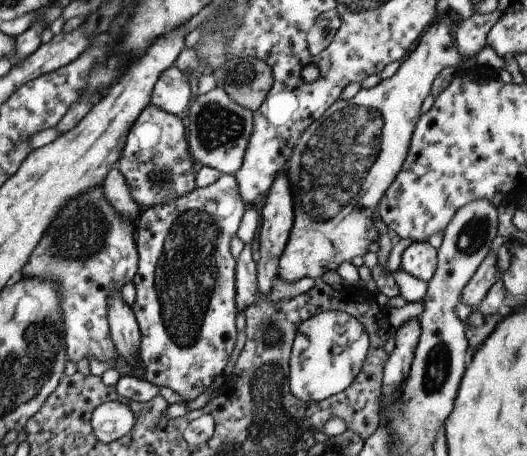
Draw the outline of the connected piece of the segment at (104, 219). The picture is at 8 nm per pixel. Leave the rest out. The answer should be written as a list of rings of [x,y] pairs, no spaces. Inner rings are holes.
[[[100,185],[98,188],[86,190],[80,196],[68,200],[56,212],[54,220],[46,226],[46,232],[42,232],[38,246],[30,252],[28,262],[22,266],[21,277],[38,278],[38,280],[46,278],[46,280],[54,280],[58,286],[60,308],[62,308],[62,330],[64,330],[62,338],[64,338],[66,359],[70,362],[78,362],[82,358],[88,361],[94,358],[98,362],[118,360],[107,325],[106,306],[108,306],[110,292],[120,290],[124,284],[131,282],[136,274],[138,255],[133,236],[133,222],[118,216],[118,212],[114,212],[110,202],[106,202],[106,196]]]

